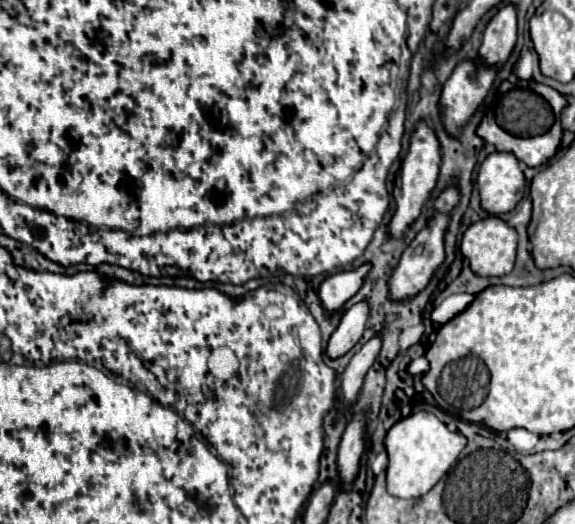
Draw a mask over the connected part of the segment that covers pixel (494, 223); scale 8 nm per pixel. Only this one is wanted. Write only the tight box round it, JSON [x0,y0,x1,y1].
[461,217,517,277]

